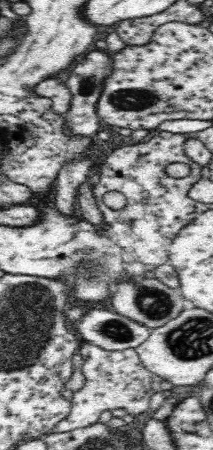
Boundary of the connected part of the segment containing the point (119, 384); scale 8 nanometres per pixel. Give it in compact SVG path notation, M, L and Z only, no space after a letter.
M82 342L78 353L84 359L84 364L79 369L85 376L85 382L79 390L73 392L70 412L64 420L60 420L50 432L70 432L78 428L84 428L98 422L98 418L104 410L115 412L118 408L125 408L129 414L142 414L150 408L152 394L160 392L160 378L141 362L136 349L121 351L106 351L94 344Z

